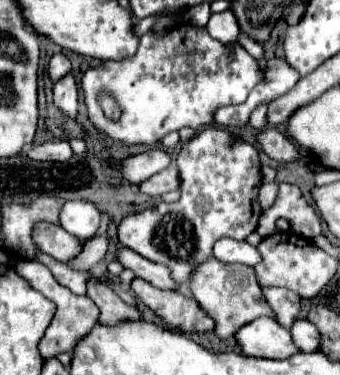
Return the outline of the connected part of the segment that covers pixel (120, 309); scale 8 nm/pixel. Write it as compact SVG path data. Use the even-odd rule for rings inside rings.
M91 276L87 282L87 296L99 306L101 310L99 322L105 326L141 320L141 312L135 306L125 304L111 288L107 288L105 284L99 284L95 276Z

